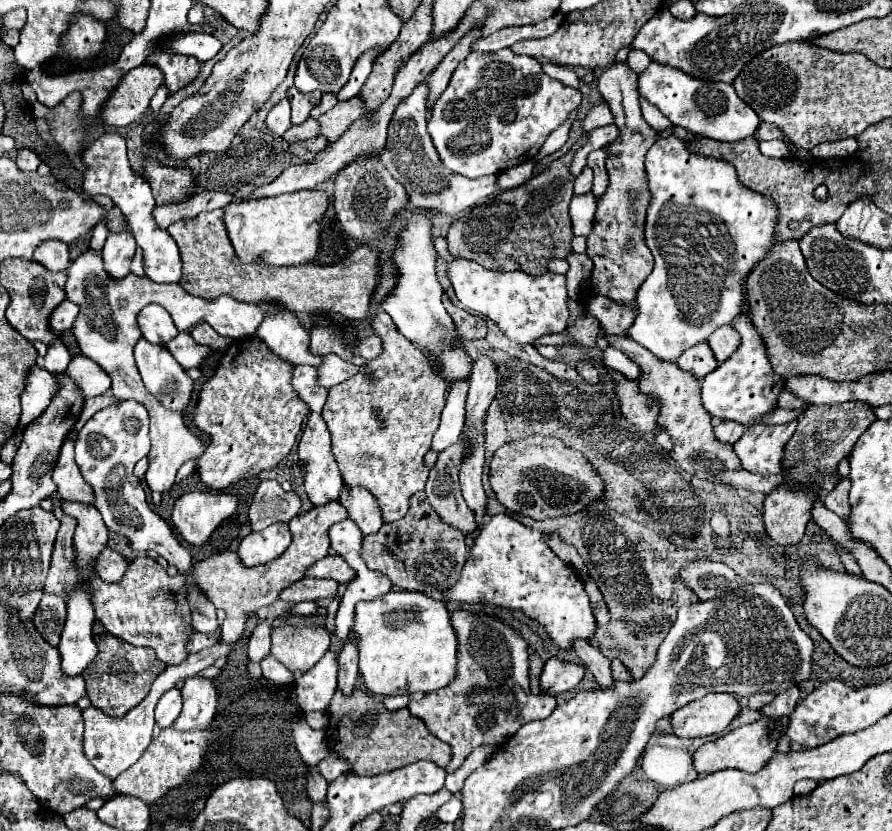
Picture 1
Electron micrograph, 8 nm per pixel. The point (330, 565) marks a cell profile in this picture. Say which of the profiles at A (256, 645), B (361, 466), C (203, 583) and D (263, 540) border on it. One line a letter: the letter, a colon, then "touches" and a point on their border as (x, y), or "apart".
A: apart
B: apart
C: touches (315, 562)
D: apart

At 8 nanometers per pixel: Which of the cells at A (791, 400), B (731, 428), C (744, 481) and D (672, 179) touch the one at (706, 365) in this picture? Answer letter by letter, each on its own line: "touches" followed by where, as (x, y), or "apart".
A: apart
B: apart
C: touches (687, 370)
D: touches (688, 348)

